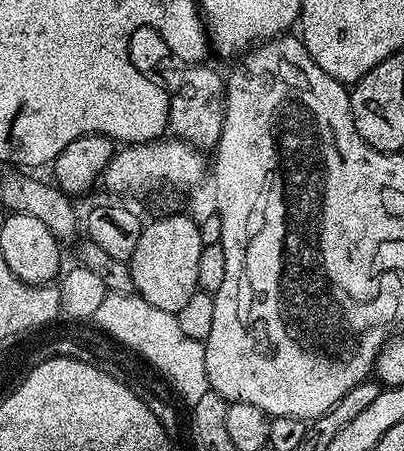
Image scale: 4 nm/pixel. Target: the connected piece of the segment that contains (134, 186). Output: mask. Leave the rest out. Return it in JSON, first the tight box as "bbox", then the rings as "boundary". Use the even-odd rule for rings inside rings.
{"bbox":[103,138,207,198],"boundary":[[[162,138],[160,140],[151,140],[147,144],[131,144],[114,151],[111,162],[105,168],[103,185],[109,192],[114,192],[114,197],[125,198],[121,196],[131,196],[137,190],[145,190],[149,186],[161,186],[171,184],[175,188],[193,188],[201,179],[206,179],[207,168],[205,172],[205,160],[202,149],[186,144],[184,140],[176,138]]]}

